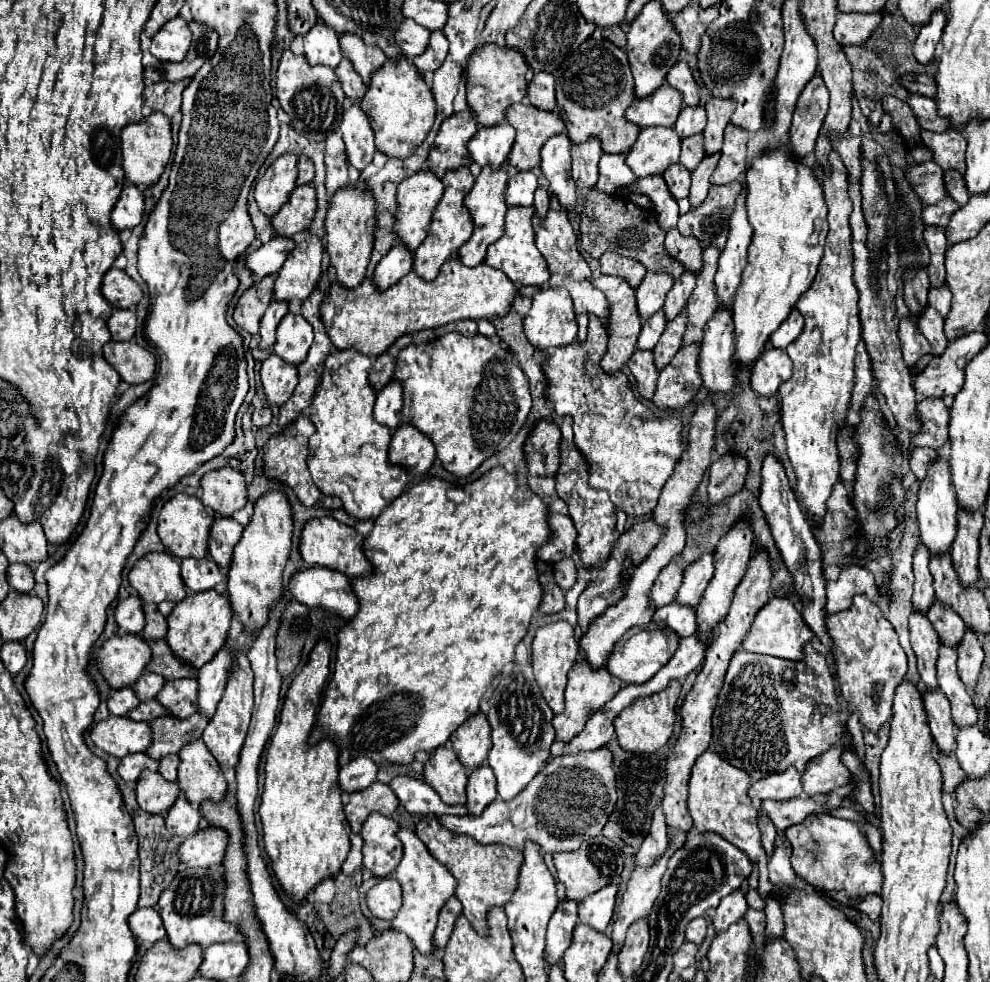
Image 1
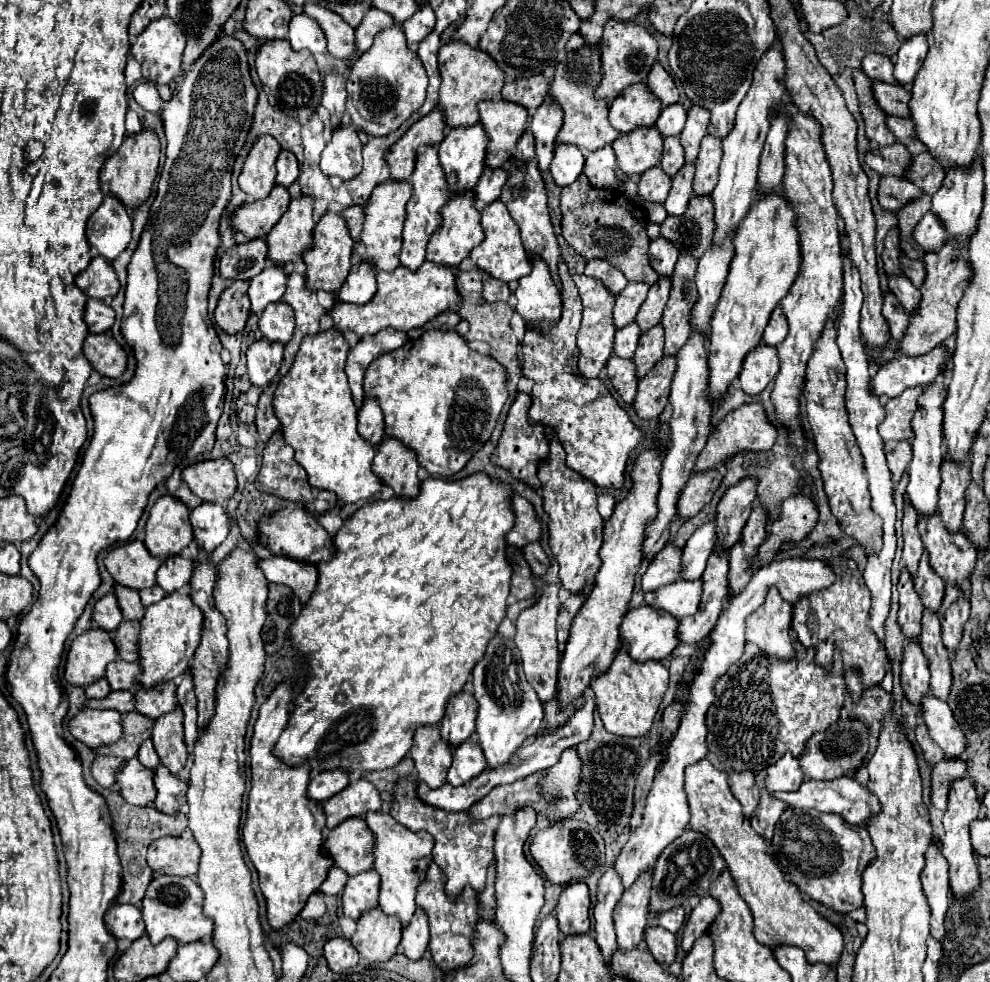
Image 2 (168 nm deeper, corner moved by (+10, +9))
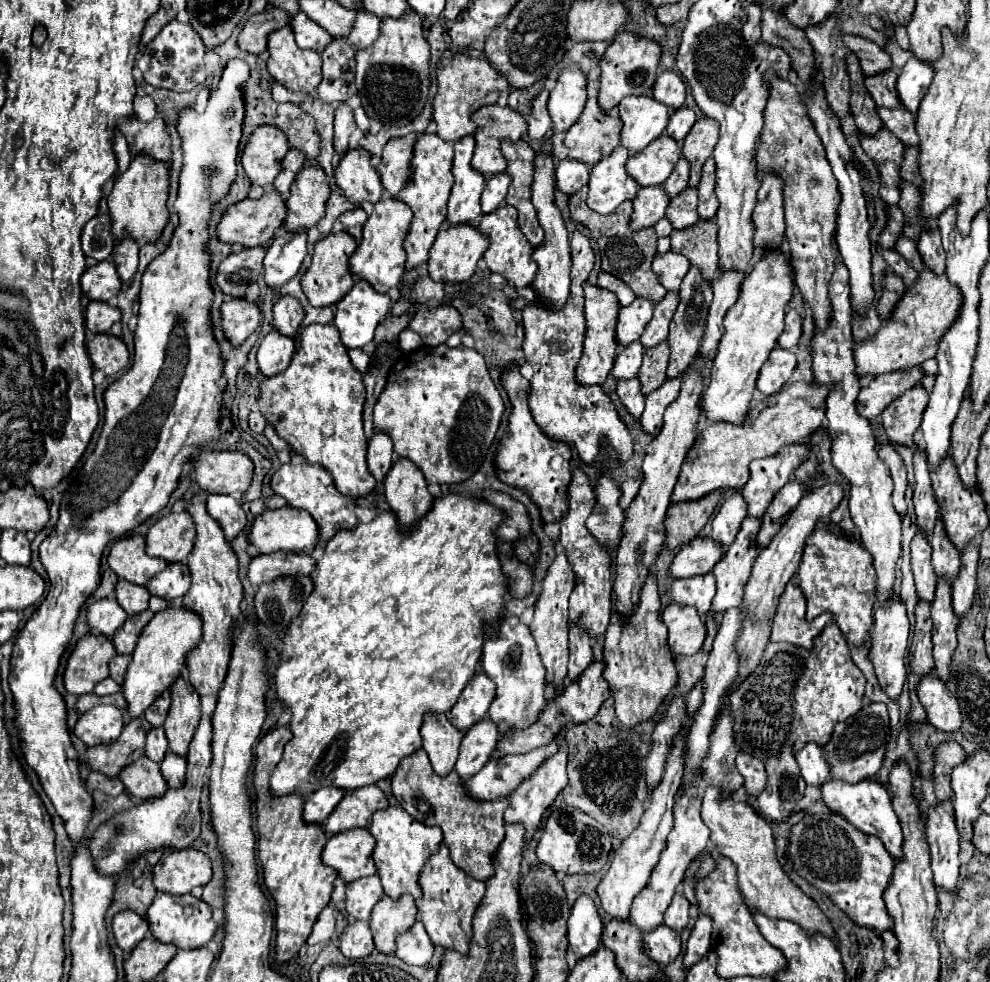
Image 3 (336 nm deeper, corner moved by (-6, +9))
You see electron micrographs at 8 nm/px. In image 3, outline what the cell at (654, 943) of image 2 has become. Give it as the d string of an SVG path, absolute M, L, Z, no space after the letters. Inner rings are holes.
M664 924L648 934L642 934L642 940L644 940L644 952L648 952L648 958L658 962L660 966L674 962L676 956L680 954L680 934Z

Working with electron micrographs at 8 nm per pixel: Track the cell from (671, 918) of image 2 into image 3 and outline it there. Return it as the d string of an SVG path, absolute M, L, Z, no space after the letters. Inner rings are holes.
M676 892L664 914L664 924L676 932L682 932L684 926L688 924L688 910L690 910L690 902L682 892Z

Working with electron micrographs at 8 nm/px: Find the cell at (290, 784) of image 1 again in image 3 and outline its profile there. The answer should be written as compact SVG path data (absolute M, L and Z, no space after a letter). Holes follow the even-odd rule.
M282 726L282 728L270 730L270 734L266 734L258 742L254 778L252 778L252 784L256 790L254 806L256 806L258 864L262 868L262 884L276 902L276 912L274 912L274 918L276 918L274 920L274 928L276 928L274 962L276 964L290 962L300 952L300 948L304 946L304 942L308 940L312 932L312 926L318 914L330 902L332 882L338 874L320 862L320 854L328 836L316 824L322 824L344 796L340 788L320 788L320 792L314 792L304 802L304 812L302 812L302 796L296 796L296 794L284 796L284 798L270 796L270 790L268 790L270 772L280 762L284 744L290 738L292 738L290 728Z

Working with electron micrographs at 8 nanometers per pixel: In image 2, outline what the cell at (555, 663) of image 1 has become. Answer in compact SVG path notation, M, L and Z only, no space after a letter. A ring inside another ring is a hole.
M546 586L538 602L526 610L520 612L518 624L516 624L516 646L522 654L524 672L530 682L530 686L536 690L542 704L552 700L556 696L556 682L558 682L558 664L560 664L560 652L556 644L556 616L560 612L560 600L558 600L558 586Z

